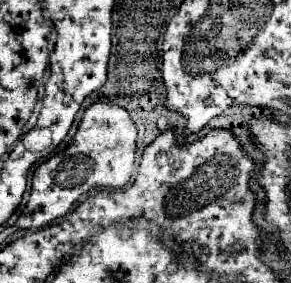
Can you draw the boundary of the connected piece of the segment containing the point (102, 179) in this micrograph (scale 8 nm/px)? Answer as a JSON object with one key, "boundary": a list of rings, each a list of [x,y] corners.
{"boundary":[[[92,103],[82,115],[80,127],[74,135],[74,143],[68,145],[64,151],[54,153],[50,159],[36,167],[30,201],[26,205],[26,211],[20,215],[16,227],[46,227],[54,219],[64,217],[70,207],[88,191],[96,187],[124,187],[132,177],[132,167],[136,159],[136,135],[138,129],[126,109],[110,103]]]}

